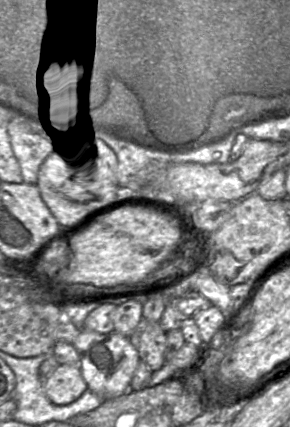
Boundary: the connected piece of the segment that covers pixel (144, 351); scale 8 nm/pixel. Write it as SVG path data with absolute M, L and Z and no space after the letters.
M142 317L133 333L129 336L132 345L138 351L152 372L165 364L166 332L159 321L149 321Z

